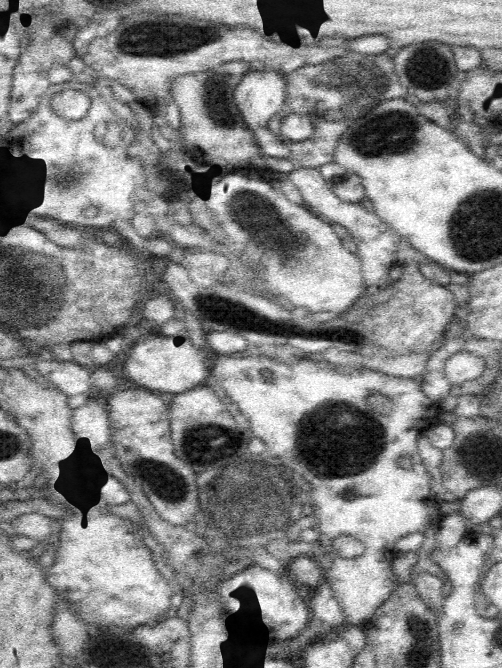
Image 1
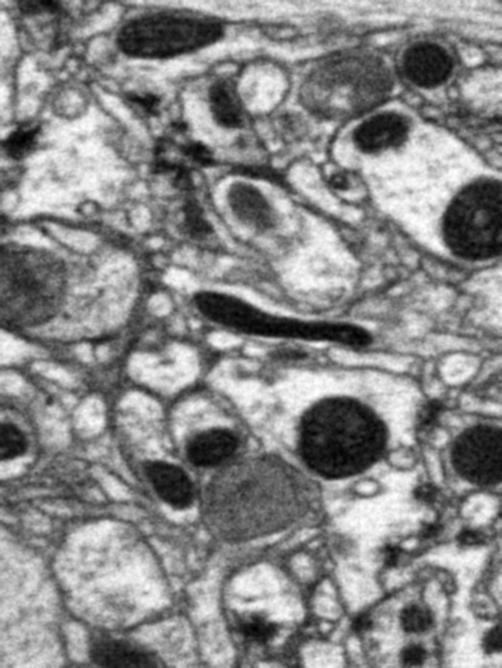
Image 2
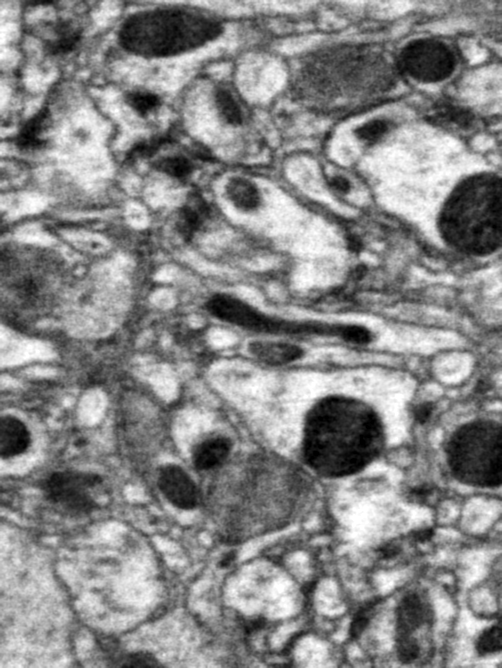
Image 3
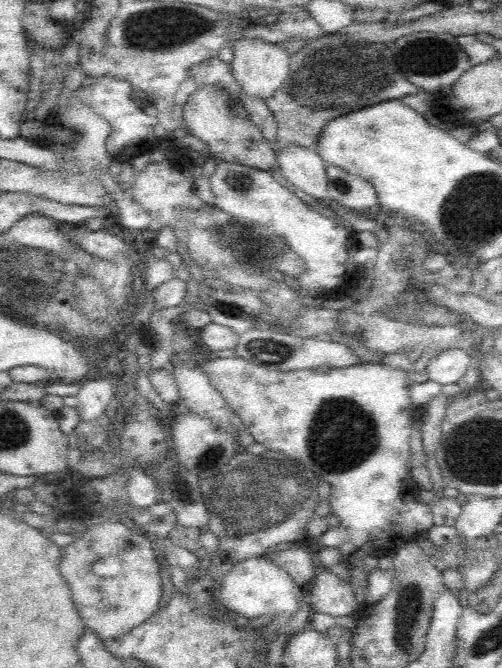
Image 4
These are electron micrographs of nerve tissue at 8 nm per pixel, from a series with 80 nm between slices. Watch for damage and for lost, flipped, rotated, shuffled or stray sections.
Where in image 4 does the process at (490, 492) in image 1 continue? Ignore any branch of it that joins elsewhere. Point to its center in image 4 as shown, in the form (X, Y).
(480, 517)

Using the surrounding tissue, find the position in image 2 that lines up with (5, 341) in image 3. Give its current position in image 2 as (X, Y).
(5, 341)

